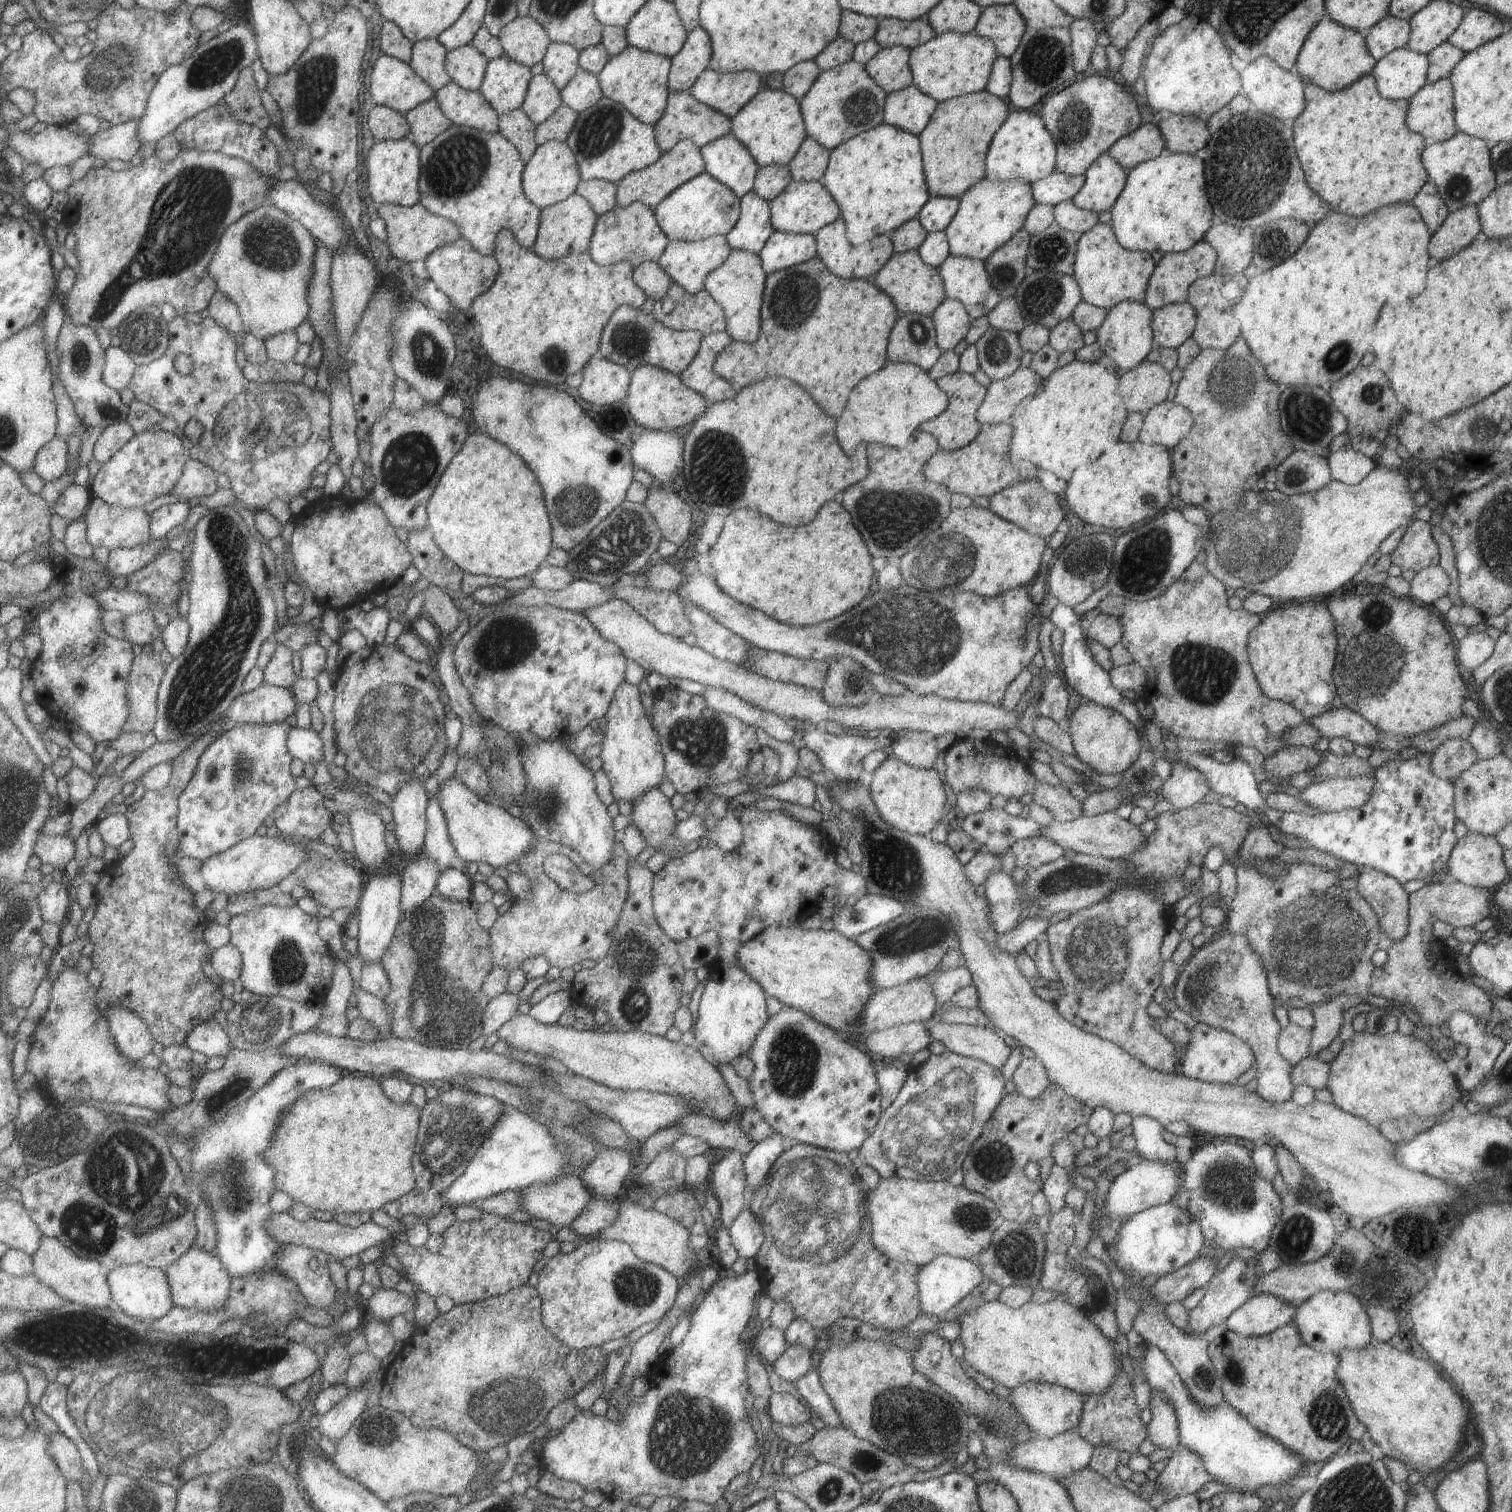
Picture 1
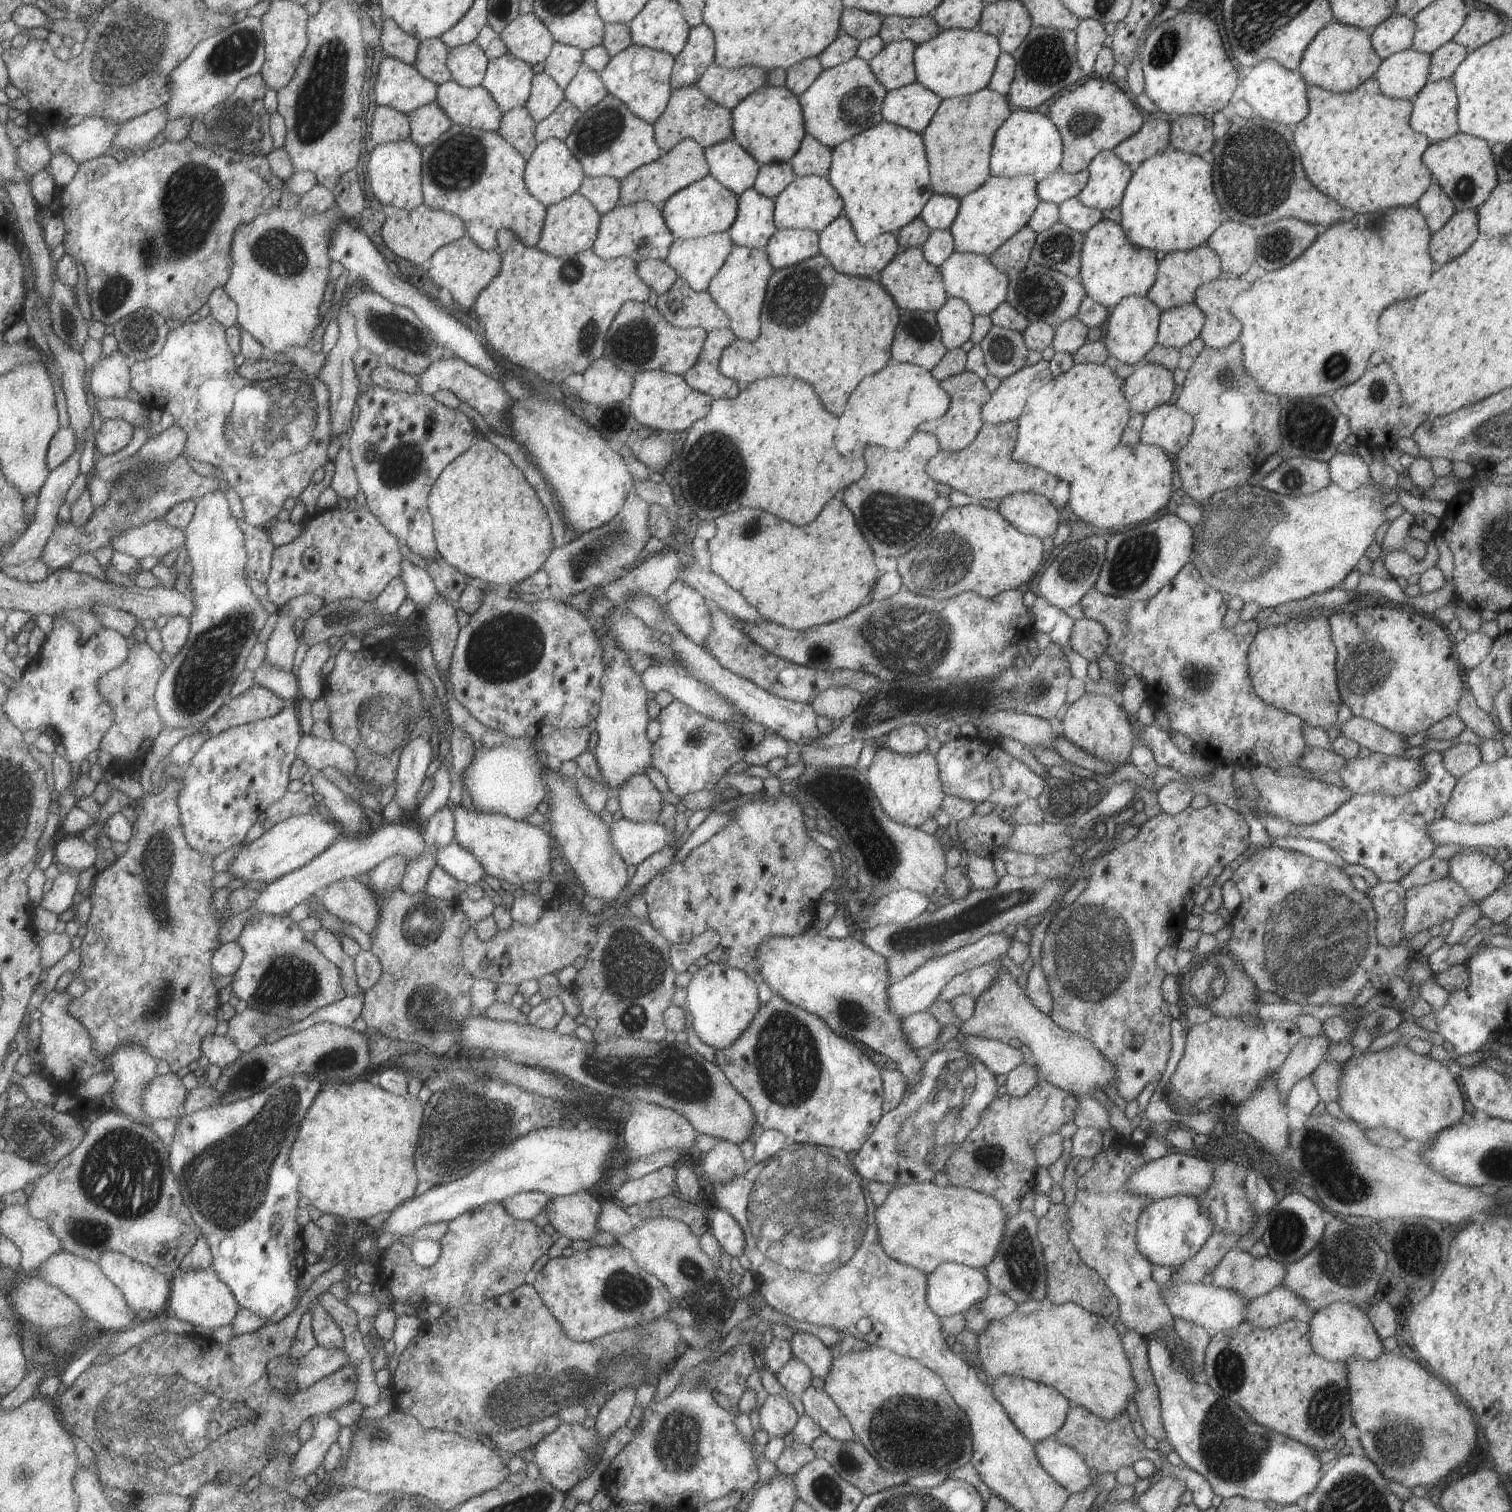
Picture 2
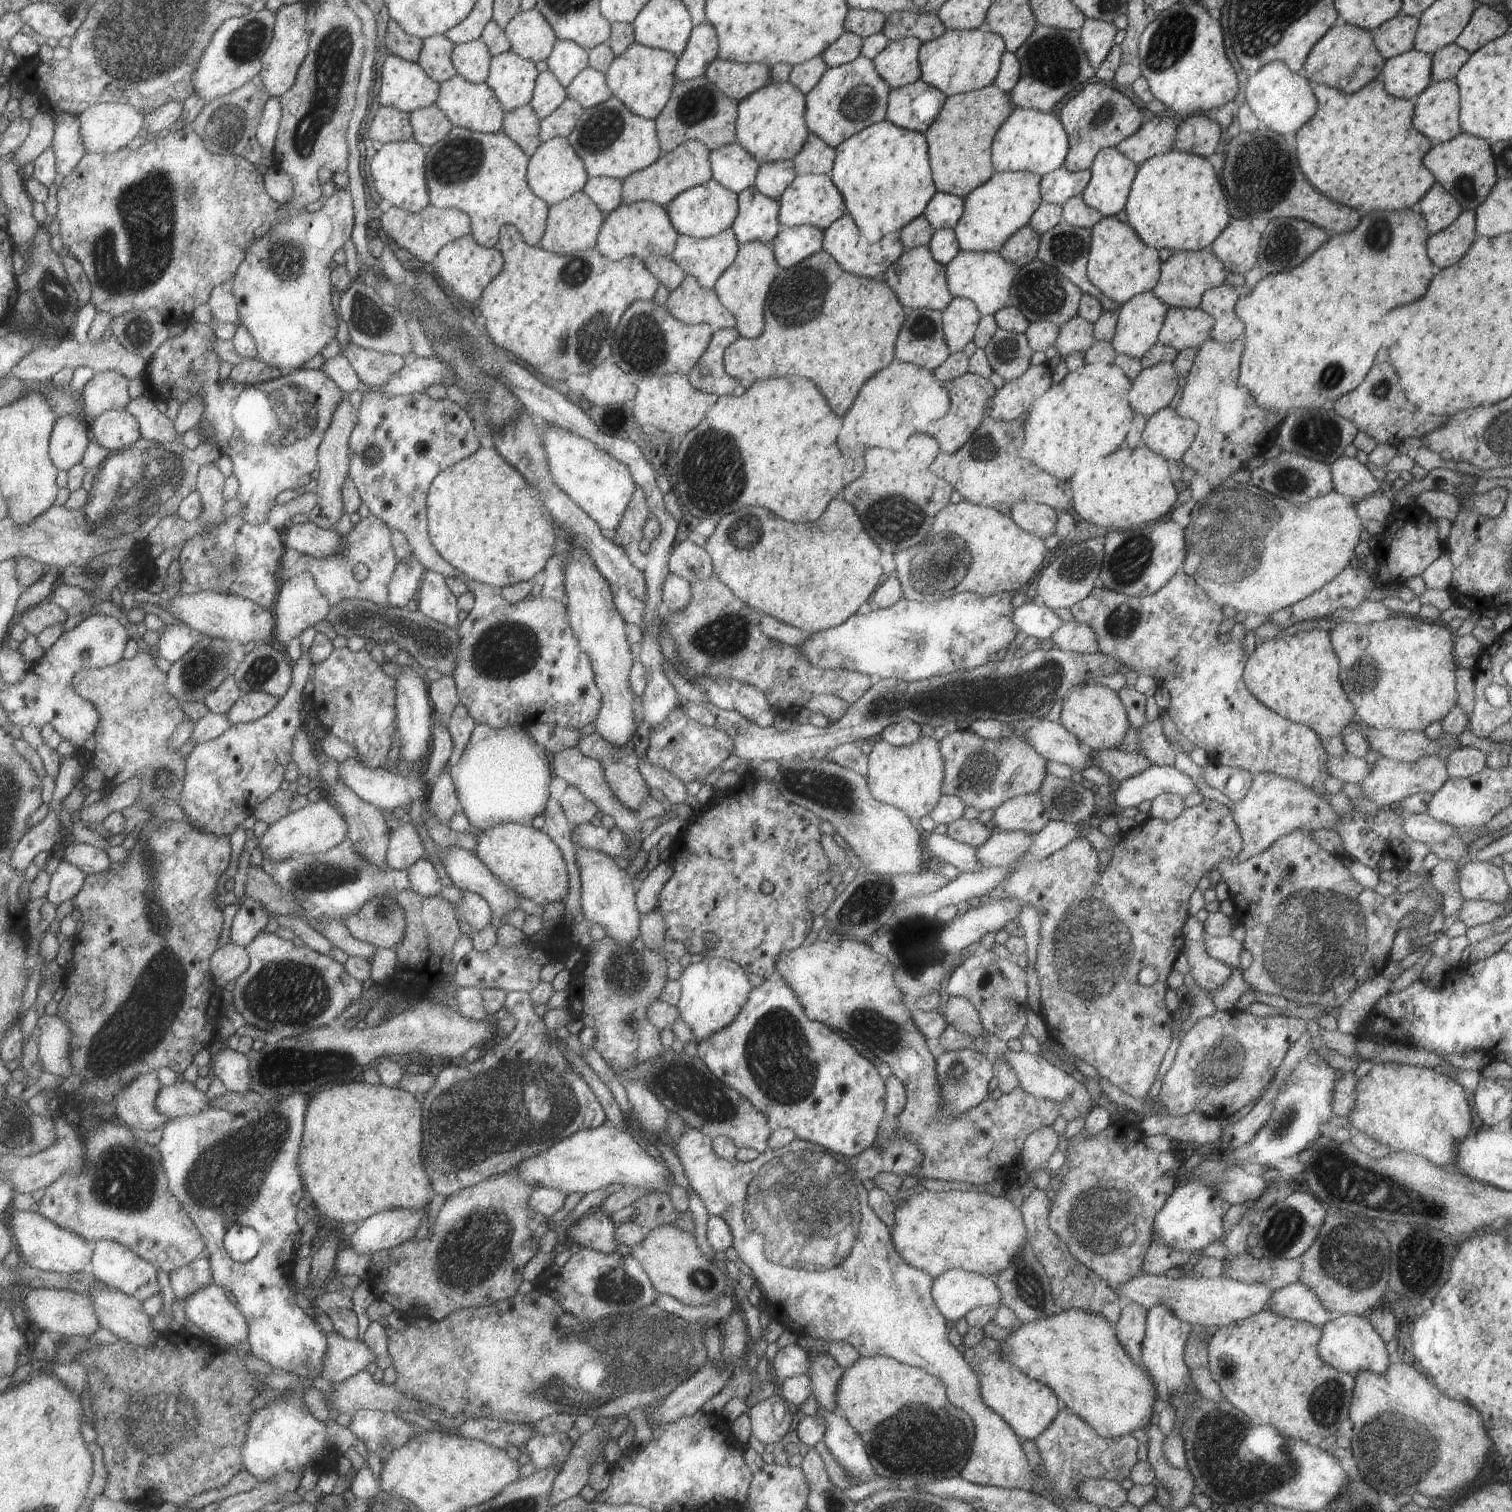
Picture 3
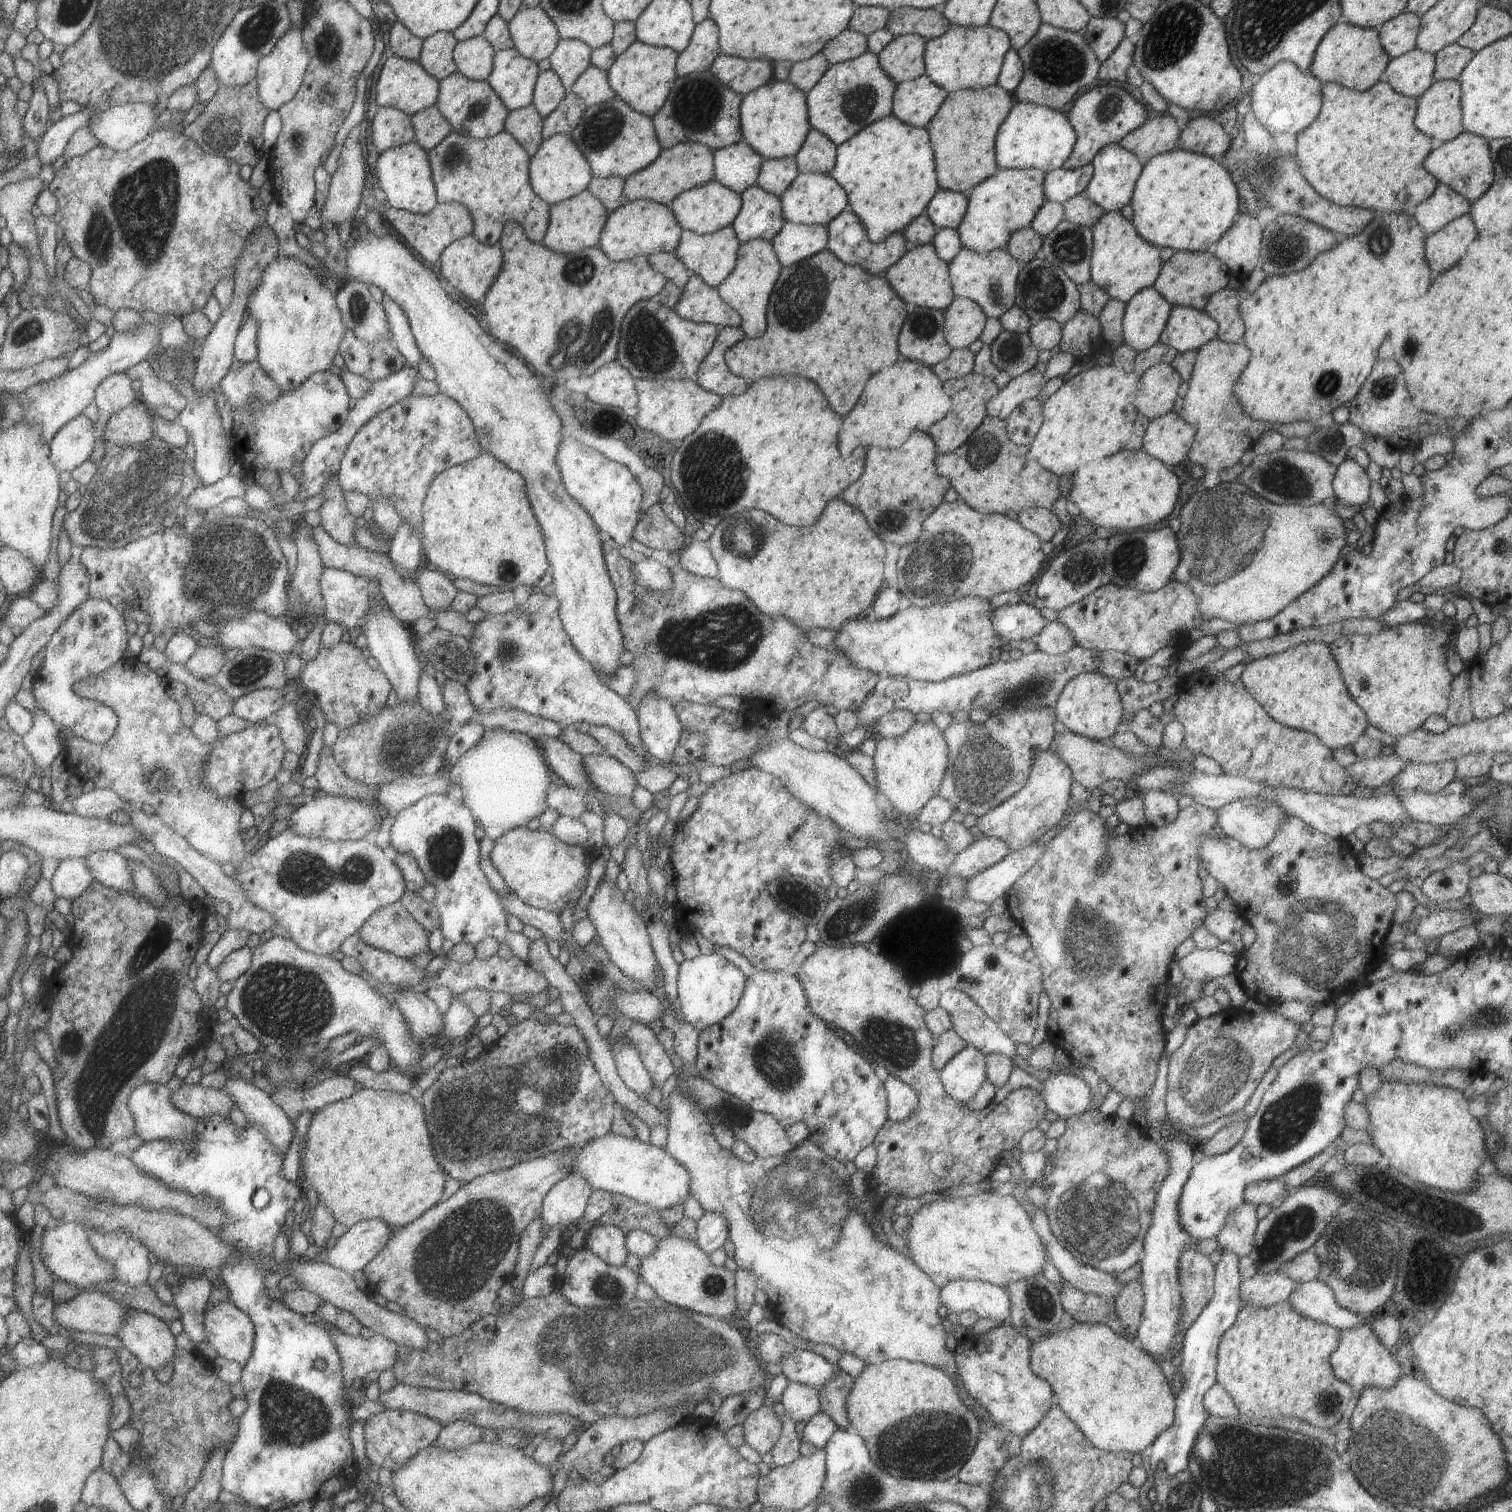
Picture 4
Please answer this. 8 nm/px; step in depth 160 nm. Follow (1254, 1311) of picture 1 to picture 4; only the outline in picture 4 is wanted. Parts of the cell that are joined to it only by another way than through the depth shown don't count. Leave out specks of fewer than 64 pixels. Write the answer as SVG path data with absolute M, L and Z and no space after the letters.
M1319 1280L1299 1283L1287 1298L1289 1306L1305 1318L1323 1322L1337 1330L1349 1330L1363 1326L1365 1316L1341 1308L1333 1295L1333 1290Z

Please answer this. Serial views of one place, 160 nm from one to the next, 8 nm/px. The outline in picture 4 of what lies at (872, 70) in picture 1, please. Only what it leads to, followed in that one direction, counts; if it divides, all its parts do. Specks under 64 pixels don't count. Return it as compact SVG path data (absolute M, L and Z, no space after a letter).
M915 34L893 37L877 54L879 66L895 85L924 75L923 52L925 40Z

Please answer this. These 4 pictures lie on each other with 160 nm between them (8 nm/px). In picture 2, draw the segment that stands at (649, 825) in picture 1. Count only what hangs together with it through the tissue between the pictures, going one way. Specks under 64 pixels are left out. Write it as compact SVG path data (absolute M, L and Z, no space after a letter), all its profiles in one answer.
M633 774L613 793L619 802L624 819L632 822L662 824L668 813L659 790L643 774Z

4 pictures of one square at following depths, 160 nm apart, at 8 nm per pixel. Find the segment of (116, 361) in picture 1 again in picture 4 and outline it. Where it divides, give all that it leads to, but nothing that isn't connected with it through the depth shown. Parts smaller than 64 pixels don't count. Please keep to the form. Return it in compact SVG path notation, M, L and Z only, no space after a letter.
M115 373L109 376L97 388L95 405L98 407L99 419L96 422L99 436L105 432L107 422L111 420L111 414L134 404L138 394L134 393L130 386L131 380L124 373Z

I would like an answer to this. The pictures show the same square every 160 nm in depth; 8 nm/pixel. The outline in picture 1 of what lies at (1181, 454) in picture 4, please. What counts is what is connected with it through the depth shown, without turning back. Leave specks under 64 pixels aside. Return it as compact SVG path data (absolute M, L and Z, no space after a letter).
M1172 400L1152 406L1146 413L1138 432L1143 444L1158 444L1171 450L1192 427L1192 414Z

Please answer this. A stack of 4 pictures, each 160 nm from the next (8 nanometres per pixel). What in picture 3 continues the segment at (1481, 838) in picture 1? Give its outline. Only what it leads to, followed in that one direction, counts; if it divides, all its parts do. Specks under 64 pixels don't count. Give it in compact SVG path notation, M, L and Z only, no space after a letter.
M1473 857L1458 869L1457 886L1464 899L1505 902L1510 890L1503 878L1501 866Z

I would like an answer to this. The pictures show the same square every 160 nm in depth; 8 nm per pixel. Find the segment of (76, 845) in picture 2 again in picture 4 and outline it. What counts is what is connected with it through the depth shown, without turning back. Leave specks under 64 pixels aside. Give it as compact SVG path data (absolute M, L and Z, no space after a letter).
M117 851L95 852L86 858L95 881L115 889L115 892L135 894L135 886L131 880L133 874L129 874L129 868L127 868L129 858L121 856Z

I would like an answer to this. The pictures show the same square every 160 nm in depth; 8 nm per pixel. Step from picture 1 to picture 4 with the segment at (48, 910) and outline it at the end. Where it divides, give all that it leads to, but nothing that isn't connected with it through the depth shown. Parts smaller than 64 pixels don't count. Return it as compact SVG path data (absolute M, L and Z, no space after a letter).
M87 858L63 860L52 880L52 886L57 897L73 900L83 895L95 882L91 866Z

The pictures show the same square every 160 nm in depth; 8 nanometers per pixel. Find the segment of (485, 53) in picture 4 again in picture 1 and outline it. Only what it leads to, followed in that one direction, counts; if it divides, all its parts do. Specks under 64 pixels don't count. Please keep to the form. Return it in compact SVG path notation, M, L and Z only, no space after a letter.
M467 44L446 52L444 67L459 88L477 91L483 82L487 61L483 54Z

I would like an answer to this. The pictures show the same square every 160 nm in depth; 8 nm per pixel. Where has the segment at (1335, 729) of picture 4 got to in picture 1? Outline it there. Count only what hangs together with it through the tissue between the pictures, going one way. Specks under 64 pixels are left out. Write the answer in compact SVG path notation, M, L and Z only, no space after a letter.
M1324 601L1303 603L1275 603L1248 634L1248 661L1265 696L1287 704L1292 704L1305 718L1305 721L1332 707L1331 700L1336 696L1332 679L1332 668L1336 655L1334 618L1325 608Z

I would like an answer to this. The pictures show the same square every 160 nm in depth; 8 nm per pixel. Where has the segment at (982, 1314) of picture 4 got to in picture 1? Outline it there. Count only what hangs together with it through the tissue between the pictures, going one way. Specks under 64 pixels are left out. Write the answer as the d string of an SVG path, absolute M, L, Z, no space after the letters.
M937 1255L927 1264L918 1267L916 1279L920 1310L927 1316L943 1316L949 1308L969 1294L981 1282L981 1278L983 1273L973 1264L973 1260Z

